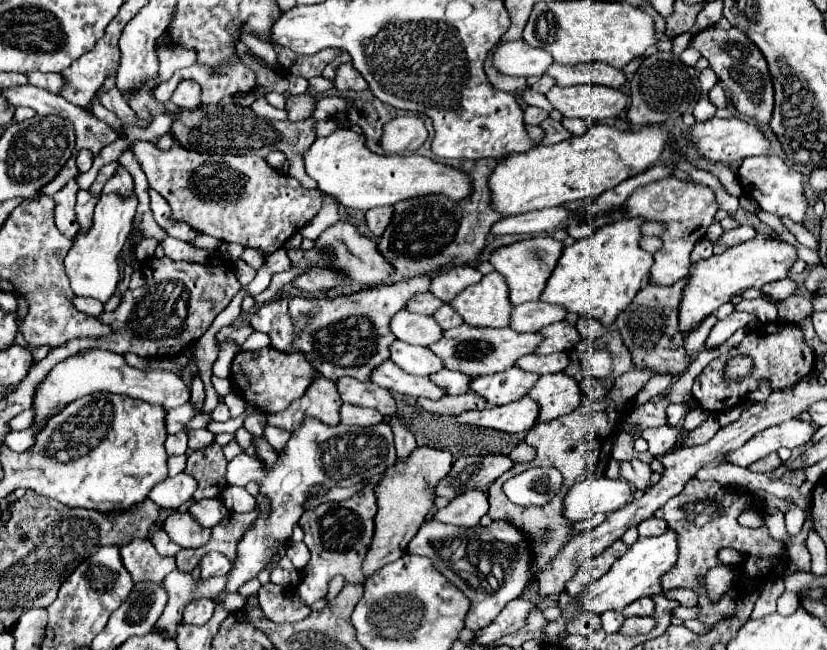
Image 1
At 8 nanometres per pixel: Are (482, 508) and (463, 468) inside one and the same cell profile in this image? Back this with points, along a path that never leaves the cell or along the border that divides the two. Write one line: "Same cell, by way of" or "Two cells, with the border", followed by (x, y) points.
Two cells, with the border (435, 520), (436, 513), (440, 509), (447, 507), (448, 503), (451, 503), (458, 495), (464, 494), (465, 490), (485, 492)

